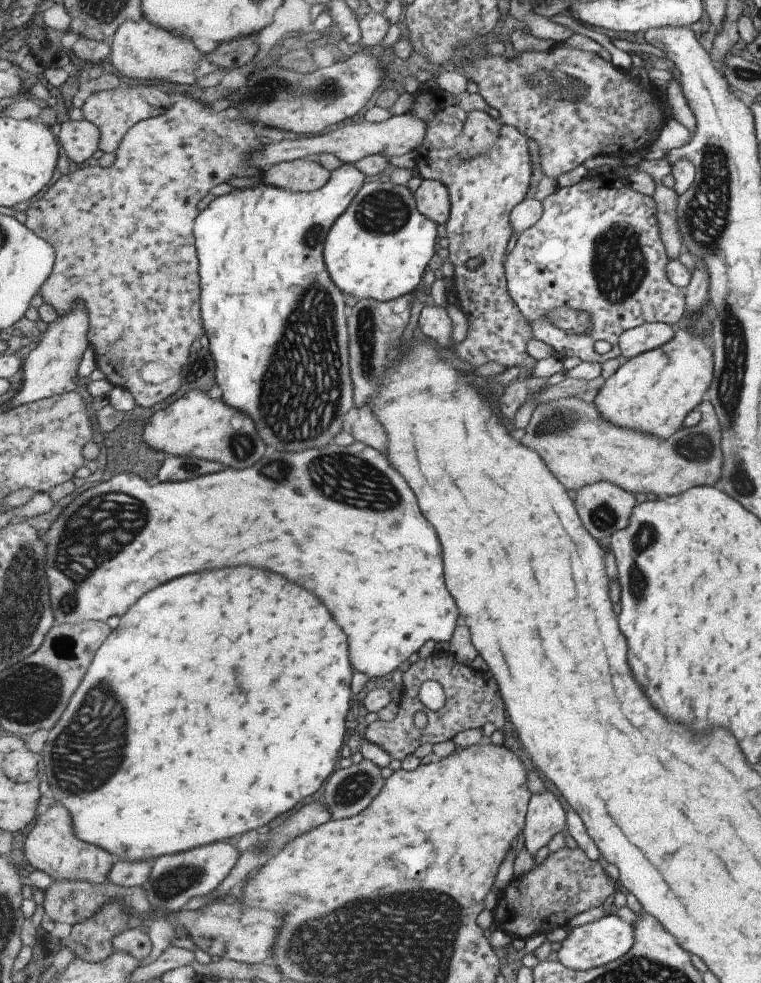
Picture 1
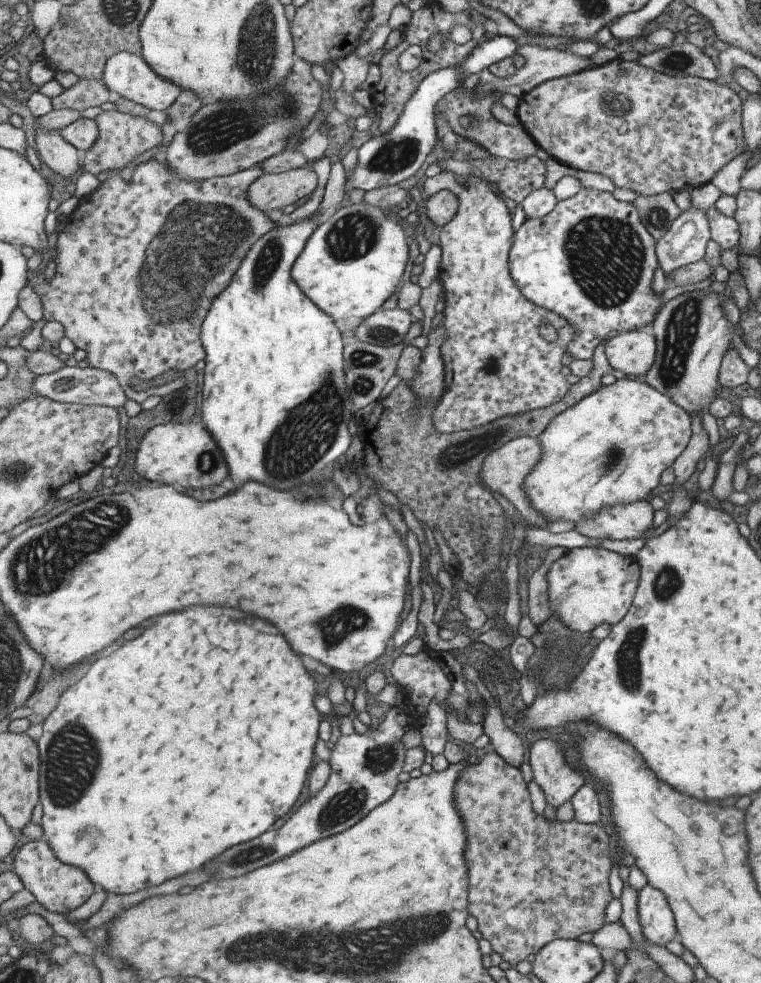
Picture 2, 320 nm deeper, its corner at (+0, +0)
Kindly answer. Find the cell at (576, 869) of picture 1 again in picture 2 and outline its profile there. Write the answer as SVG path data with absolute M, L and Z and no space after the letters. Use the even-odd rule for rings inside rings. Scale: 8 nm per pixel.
M489 751L481 756L477 764L470 764L458 778L456 784L456 809L464 820L464 827L468 833L468 847L466 848L466 863L470 876L469 909L470 914L477 920L477 929L483 938L491 944L492 950L500 955L500 958L513 967L521 960L527 960L529 954L535 954L545 943L555 939L579 939L586 938L599 930L605 923L603 921L603 910L612 899L610 866L615 862L612 848L609 846L609 837L599 823L582 823L572 819L566 823L557 820L546 822L544 815L537 815L537 808L533 808L533 788L527 786L523 772L519 767L510 766L495 751Z

